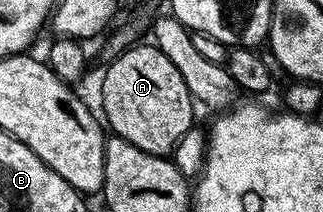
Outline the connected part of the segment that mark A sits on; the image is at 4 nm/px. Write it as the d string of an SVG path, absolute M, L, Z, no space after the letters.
M136 44L123 51L114 59L115 62L103 74L103 114L107 117L106 125L111 125L110 133L117 138L123 138L129 144L141 148L141 152L146 154L158 154L167 156L172 153L175 146L193 127L193 120L196 107L189 88L185 86L181 72L173 66L172 60L166 56L165 52L158 49L154 44L142 46Z

